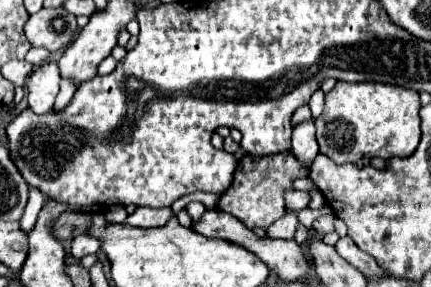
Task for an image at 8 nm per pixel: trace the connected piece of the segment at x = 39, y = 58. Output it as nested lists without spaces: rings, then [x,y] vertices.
[[[30,48],[30,52],[26,54],[26,60],[30,64],[34,64],[36,68],[42,66],[44,62],[48,62],[48,58],[50,58],[50,52],[48,50],[42,50],[42,48]]]

